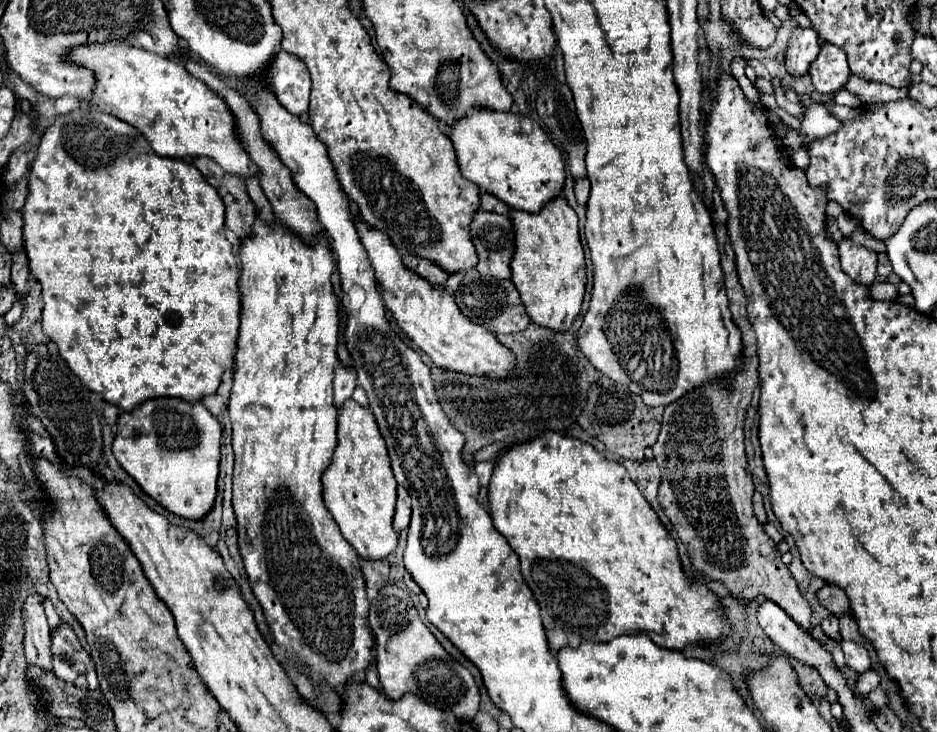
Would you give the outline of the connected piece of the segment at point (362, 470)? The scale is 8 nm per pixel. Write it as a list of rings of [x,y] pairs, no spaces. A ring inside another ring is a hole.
[[[348,399],[338,415],[338,447],[328,473],[322,475],[324,503],[340,527],[342,537],[356,549],[360,559],[386,559],[398,545],[392,527],[396,505],[396,479],[386,453],[386,443],[378,431],[374,415]]]

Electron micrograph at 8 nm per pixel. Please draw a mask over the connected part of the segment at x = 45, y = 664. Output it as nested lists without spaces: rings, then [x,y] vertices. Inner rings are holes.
[[[28,595],[22,605],[22,625],[24,625],[24,653],[30,665],[38,665],[42,669],[52,669],[52,657],[48,653],[48,633],[50,625],[44,615],[42,595]]]

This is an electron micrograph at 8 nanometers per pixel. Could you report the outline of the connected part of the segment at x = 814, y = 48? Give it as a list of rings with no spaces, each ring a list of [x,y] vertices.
[[[796,27],[786,49],[786,67],[790,75],[808,73],[810,63],[820,53],[818,33],[812,27]]]

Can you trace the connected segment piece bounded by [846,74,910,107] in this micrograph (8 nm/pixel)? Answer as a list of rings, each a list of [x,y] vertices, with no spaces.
[[[854,74],[846,85],[846,91],[856,95],[860,99],[860,103],[866,105],[866,107],[882,105],[882,103],[890,103],[890,101],[900,101],[900,99],[910,97],[906,87],[904,89],[894,89],[894,87],[884,85],[884,83],[868,83],[864,79],[858,79]]]

